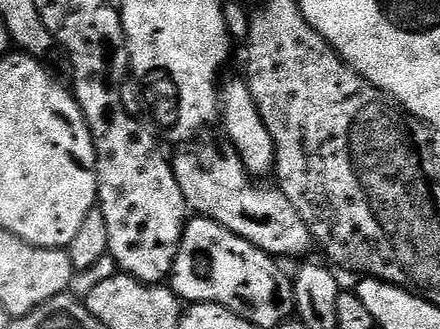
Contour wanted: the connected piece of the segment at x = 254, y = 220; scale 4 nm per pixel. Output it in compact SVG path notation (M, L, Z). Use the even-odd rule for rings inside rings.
M193 141L182 146L178 150L181 152L171 159L175 181L179 181L179 189L183 189L190 212L223 225L269 255L304 260L308 256L305 254L314 250L315 240L303 217L295 213L295 205L291 205L276 186L264 187L261 184L264 182L250 175L232 146L201 142Z

